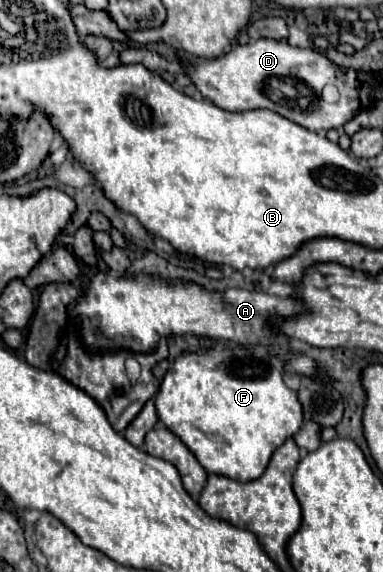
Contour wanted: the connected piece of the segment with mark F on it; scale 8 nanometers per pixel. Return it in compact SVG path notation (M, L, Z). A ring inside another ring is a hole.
M218 343L218 345L210 347L204 355L200 355L200 353L180 355L180 357L174 361L172 369L166 373L166 377L164 377L162 385L160 385L160 391L158 391L158 395L156 395L154 401L156 401L156 411L158 411L160 421L162 421L172 433L176 433L176 435L182 439L182 443L188 445L188 449L196 455L196 459L200 461L200 465L202 465L208 473L226 475L226 477L236 479L236 481L258 479L258 475L262 475L262 471L266 469L266 463L270 461L270 455L276 451L276 447L280 447L288 437L296 435L298 429L300 429L302 423L304 423L302 405L300 405L300 401L298 401L296 391L292 391L292 389L286 387L286 383L284 383L284 379L282 379L282 367L276 365L274 361L270 361L270 357L264 353L264 349L262 349L262 353L260 353L258 347L252 349L252 347L242 347L242 345L222 345L222 343Z

